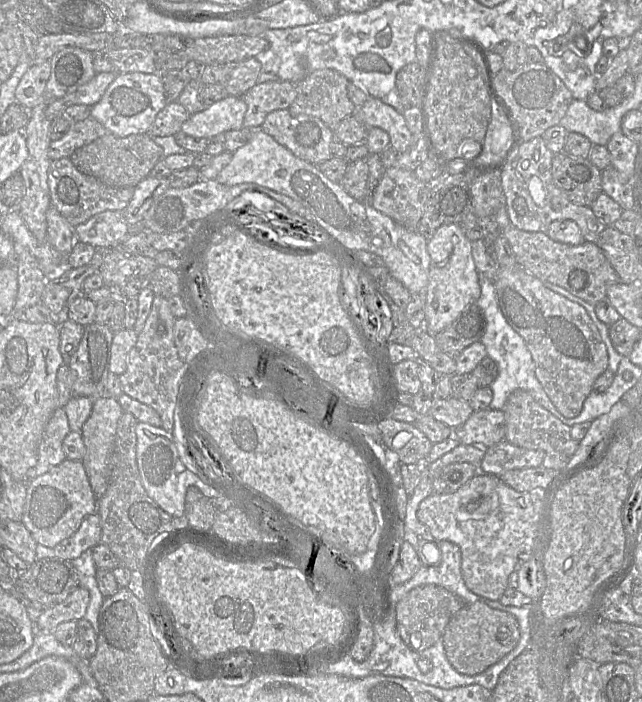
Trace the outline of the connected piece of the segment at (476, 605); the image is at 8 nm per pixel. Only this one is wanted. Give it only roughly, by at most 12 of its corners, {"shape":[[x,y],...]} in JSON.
{"shape":[[477,601],[441,638],[453,668],[475,676],[516,647],[512,614]]}

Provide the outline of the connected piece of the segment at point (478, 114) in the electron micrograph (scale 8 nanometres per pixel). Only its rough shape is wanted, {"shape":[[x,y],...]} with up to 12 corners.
{"shape":[[436,32],[424,100],[432,154],[474,160],[491,96],[455,33]]}

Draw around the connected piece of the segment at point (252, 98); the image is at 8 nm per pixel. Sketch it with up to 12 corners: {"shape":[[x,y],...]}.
{"shape":[[257,83],[242,97],[244,127],[261,129],[270,112],[289,108],[295,84]]}

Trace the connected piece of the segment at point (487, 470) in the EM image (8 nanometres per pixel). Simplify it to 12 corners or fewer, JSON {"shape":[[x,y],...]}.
{"shape":[[503,440],[486,450],[482,474],[539,467],[542,450]]}

